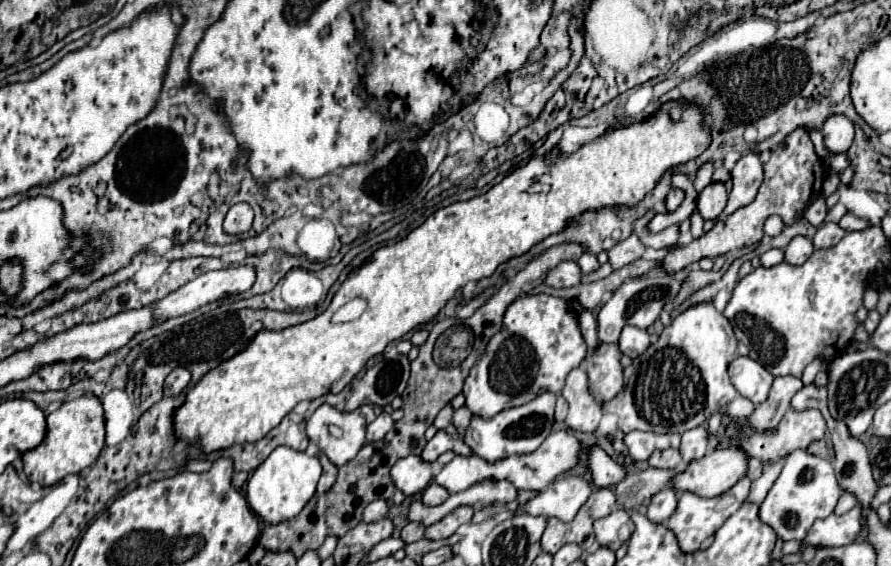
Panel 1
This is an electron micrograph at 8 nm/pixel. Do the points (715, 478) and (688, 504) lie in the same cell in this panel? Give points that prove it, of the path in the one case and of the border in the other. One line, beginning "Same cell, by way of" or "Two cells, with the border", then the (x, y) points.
Two cells, with the border (679, 494), (690, 491), (695, 493), (695, 495), (699, 495), (699, 497), (718, 497), (729, 491), (741, 479), (748, 476)

